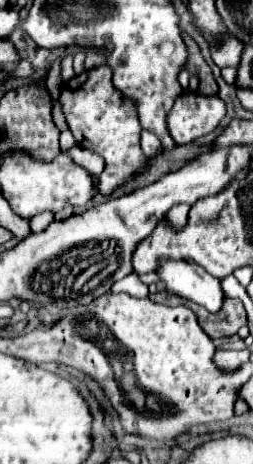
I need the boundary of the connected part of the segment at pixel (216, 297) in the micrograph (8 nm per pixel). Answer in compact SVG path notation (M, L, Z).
M161 261L157 275L165 281L167 291L201 305L211 313L221 311L225 301L221 281L201 269L201 265L189 261Z

